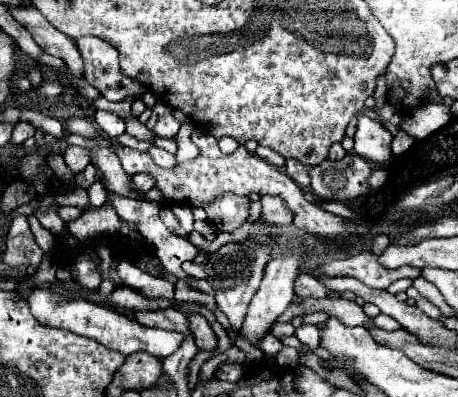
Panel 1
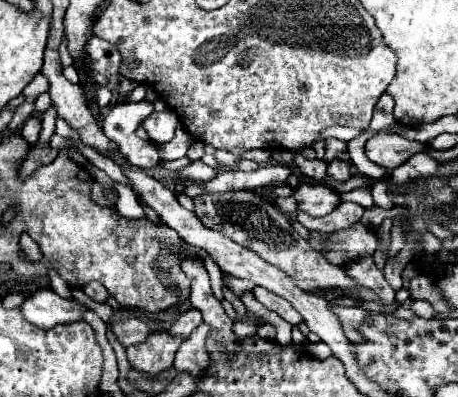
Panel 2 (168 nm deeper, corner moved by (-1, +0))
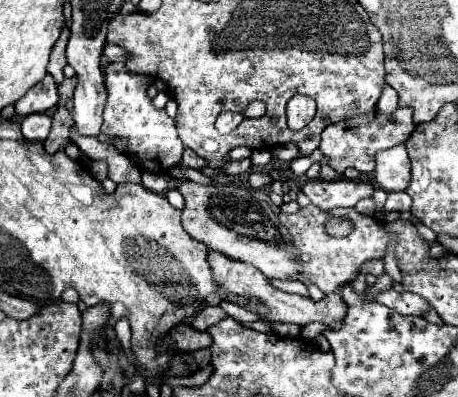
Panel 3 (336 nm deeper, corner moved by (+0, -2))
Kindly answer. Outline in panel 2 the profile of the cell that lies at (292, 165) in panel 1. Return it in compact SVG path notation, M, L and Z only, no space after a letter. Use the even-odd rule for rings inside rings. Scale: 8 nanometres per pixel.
M296 155L294 165L310 181L322 181L326 177L326 167L328 165L324 161L320 161L320 159L306 159L302 155Z

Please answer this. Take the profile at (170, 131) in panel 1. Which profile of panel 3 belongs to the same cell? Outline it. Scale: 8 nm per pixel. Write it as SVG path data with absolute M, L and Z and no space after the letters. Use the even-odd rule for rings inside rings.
M109 63L105 67L105 85L107 85L107 105L103 111L103 127L101 133L107 137L123 137L127 139L127 155L141 163L143 167L153 169L167 169L181 161L183 143L177 135L175 121L167 117L165 111L159 111L151 105L147 97L147 81L145 75L131 75L123 63Z

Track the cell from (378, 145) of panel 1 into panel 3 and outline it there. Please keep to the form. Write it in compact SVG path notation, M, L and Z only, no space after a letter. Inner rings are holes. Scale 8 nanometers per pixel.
M405 145L383 149L375 155L375 181L385 191L403 191L409 183L409 157Z

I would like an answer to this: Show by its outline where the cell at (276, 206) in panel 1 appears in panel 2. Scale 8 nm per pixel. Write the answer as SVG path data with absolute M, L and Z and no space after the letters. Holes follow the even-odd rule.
M300 183L300 187L294 191L294 197L298 199L298 209L310 213L312 217L324 217L332 213L340 203L340 195L322 183Z

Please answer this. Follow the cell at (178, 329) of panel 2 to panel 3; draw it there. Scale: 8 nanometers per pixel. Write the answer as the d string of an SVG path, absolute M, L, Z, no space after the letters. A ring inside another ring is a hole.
M203 307L191 321L191 327L195 331L205 331L209 325L221 321L221 317L227 317L219 307Z

